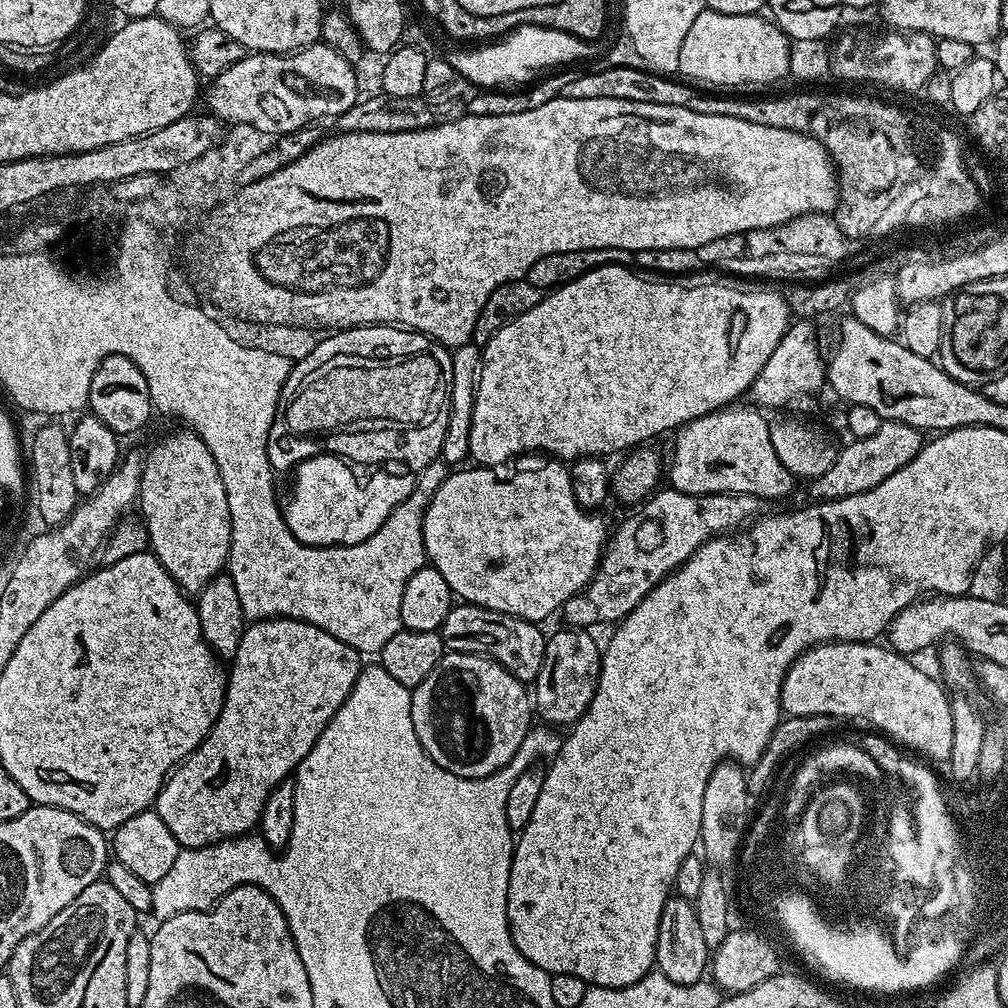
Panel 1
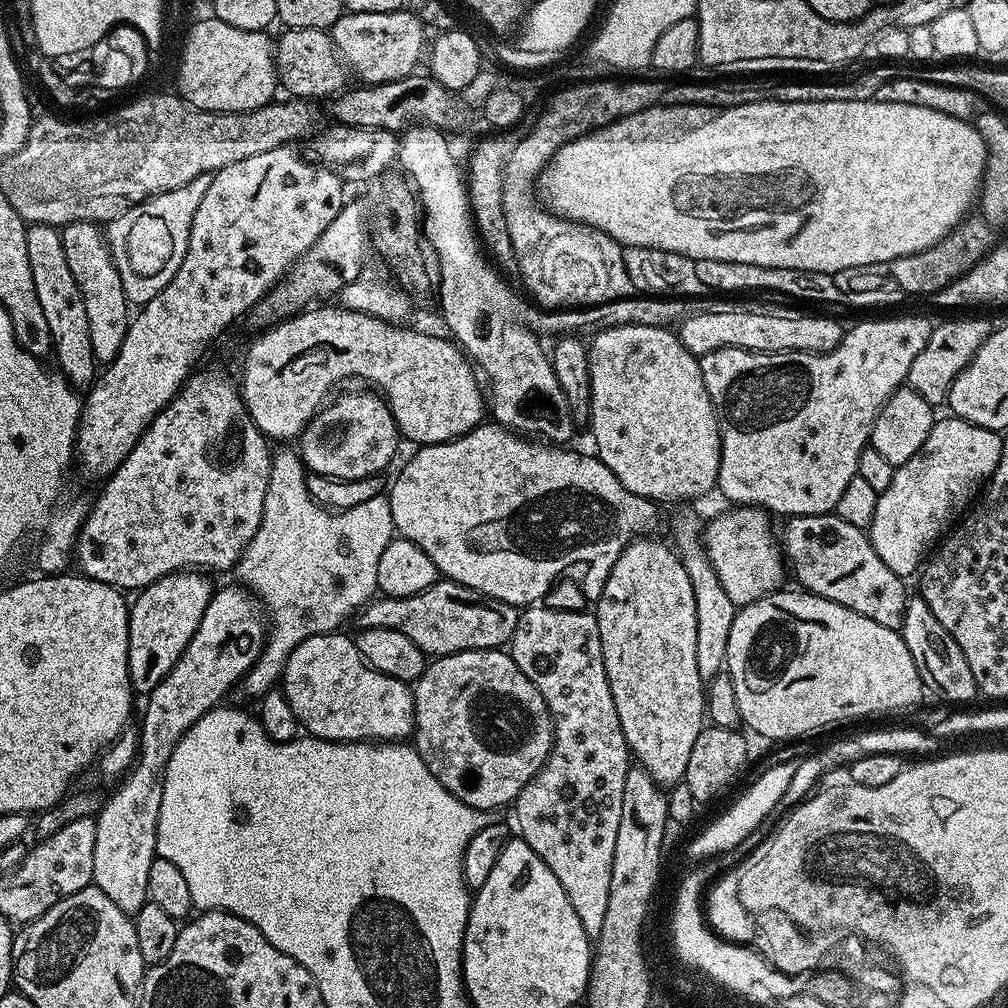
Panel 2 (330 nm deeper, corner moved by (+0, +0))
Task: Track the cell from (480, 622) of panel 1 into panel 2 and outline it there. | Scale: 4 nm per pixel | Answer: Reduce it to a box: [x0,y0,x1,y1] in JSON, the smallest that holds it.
[354,578,520,658]

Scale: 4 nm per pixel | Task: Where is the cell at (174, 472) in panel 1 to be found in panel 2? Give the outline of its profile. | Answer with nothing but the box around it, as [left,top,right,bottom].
[128,570,214,694]

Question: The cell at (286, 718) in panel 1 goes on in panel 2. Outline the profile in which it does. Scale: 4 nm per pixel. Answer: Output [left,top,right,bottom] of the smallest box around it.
[282,631,416,742]

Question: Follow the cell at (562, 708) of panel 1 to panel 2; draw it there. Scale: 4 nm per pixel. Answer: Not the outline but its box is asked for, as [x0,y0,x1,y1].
[510,606,630,938]

